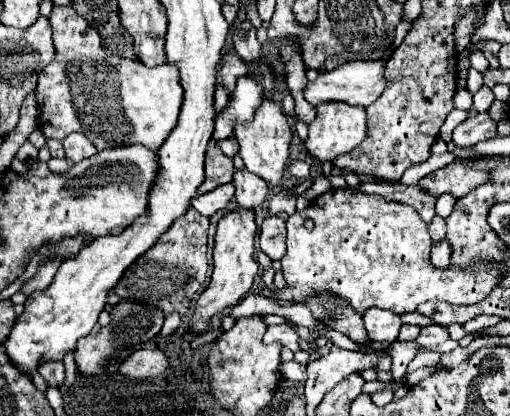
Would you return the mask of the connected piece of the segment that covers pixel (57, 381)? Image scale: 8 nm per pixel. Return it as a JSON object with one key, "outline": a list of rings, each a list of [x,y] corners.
{"outline":[[[46,362],[38,366],[40,376],[50,384],[50,386],[60,386],[64,382],[64,364],[62,362]]]}

